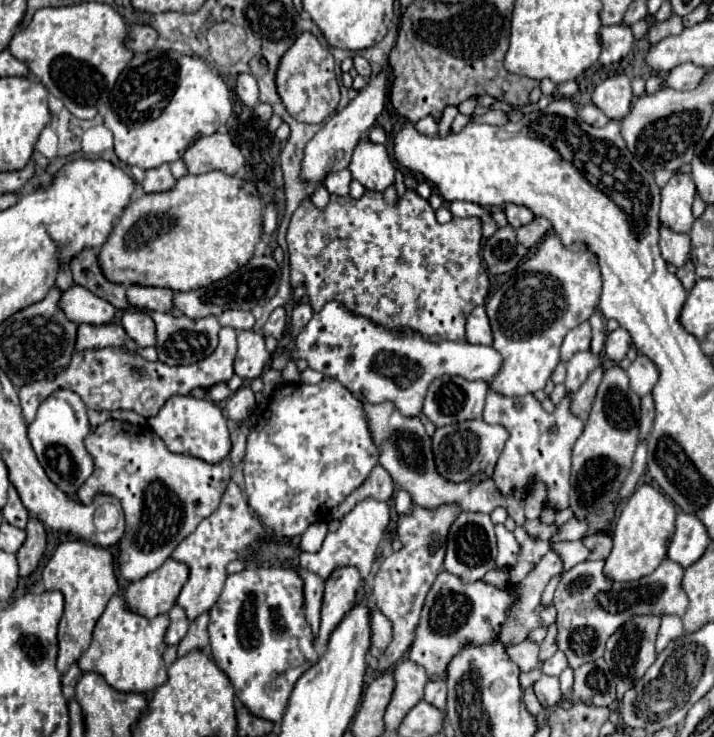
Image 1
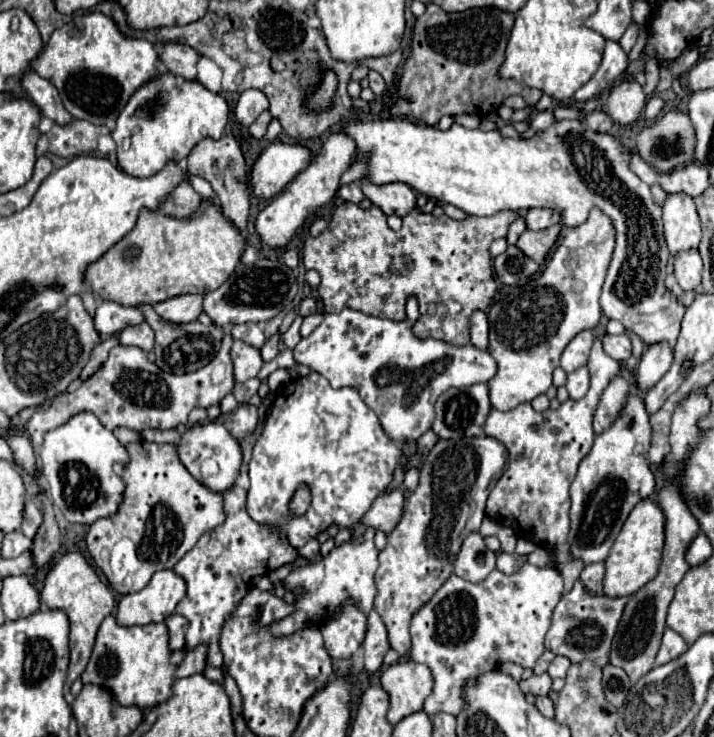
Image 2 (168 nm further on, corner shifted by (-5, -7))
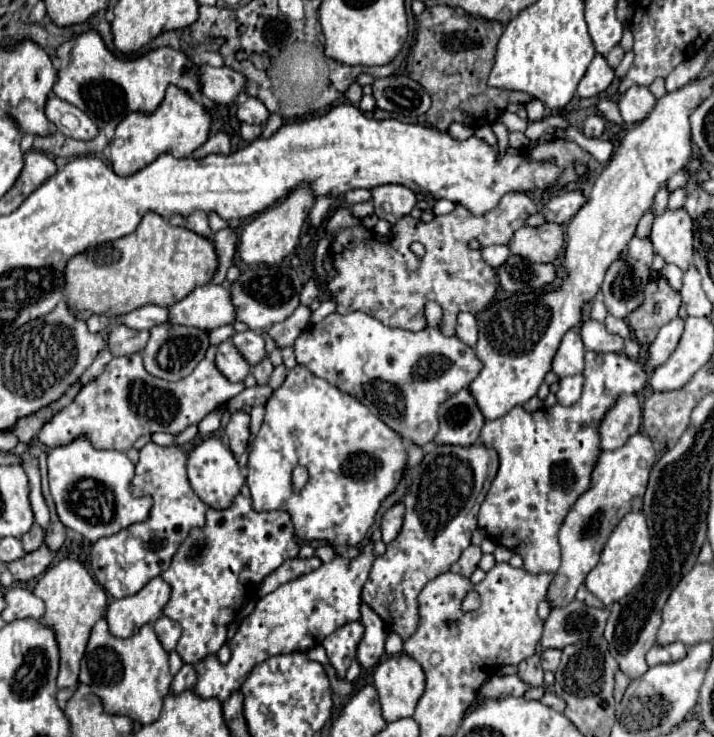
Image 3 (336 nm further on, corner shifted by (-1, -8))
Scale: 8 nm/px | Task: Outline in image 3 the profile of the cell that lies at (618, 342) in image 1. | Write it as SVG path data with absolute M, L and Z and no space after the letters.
M585 321L581 325L581 339L585 349L595 353L621 353L625 347L625 341L619 335L611 335L599 321Z

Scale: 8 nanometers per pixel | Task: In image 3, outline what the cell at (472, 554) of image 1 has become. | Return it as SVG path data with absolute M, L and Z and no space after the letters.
M469 545L457 563L453 563L451 567L451 573L459 573L459 575L465 575L465 577L471 577L471 573L477 569L479 561L481 561L481 547L479 545Z

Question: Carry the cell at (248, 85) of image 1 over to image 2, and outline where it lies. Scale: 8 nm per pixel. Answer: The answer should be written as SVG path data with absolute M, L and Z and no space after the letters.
M245 90L235 106L235 118L243 126L251 126L261 112L269 108L269 102L261 90Z

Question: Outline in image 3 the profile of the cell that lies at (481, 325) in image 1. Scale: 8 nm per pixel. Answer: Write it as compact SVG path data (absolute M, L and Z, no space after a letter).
M461 313L457 319L457 337L463 343L467 343L469 347L475 347L477 345L477 333L479 333L477 319L471 313Z

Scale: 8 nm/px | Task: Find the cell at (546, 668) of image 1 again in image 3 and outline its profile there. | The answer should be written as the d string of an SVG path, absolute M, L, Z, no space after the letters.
M557 649L543 651L543 655L541 655L543 671L557 671L559 663L561 663L561 651L557 651Z

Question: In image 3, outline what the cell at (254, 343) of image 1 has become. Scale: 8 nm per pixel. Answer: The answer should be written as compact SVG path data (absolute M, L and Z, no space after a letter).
M227 339L219 345L217 349L217 359L215 359L219 371L231 381L231 383L241 383L249 375L251 367L243 359L243 355L237 351L237 347Z

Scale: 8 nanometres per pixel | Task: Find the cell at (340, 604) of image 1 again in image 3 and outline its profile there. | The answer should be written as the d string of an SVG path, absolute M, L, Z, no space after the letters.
M361 621L347 623L323 639L321 645L325 647L327 657L341 679L345 677L347 667L355 659L361 639L363 639L363 623Z

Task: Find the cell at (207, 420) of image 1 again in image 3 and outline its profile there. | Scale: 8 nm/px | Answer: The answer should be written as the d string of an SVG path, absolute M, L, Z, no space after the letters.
M215 435L203 437L187 457L187 473L193 491L201 497L201 501L213 509L217 507L229 507L233 501L233 495L237 495L245 483L245 477L239 473L239 465L235 455L231 453L229 447L223 445L223 441Z

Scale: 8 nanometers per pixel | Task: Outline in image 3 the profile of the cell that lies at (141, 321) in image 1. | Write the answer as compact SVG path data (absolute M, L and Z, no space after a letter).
M113 327L109 333L109 351L113 357L143 351L143 347L147 345L147 339L149 339L149 331L135 331L129 327Z

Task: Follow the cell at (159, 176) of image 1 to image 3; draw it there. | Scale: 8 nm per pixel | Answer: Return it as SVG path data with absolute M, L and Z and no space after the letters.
M195 211L191 215L173 215L169 219L169 223L187 227L187 229L199 233L199 235L205 235L205 237L211 235L211 229L209 229L209 223L207 223L207 215L203 211Z

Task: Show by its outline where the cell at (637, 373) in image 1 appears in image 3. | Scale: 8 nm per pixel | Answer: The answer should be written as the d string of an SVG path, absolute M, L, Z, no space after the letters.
M681 317L669 321L667 325L661 327L659 335L649 345L647 355L645 355L645 367L647 367L647 371L653 371L653 369L661 367L669 359L669 355L675 351L677 343L679 343L681 331L683 331L683 319Z

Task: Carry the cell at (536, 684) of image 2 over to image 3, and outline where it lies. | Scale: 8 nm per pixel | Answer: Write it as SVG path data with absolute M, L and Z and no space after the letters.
M493 675L477 693L477 699L483 699L485 695L493 697L493 695L525 695L531 689L529 683L525 683L519 675L505 675L505 677L497 677Z

